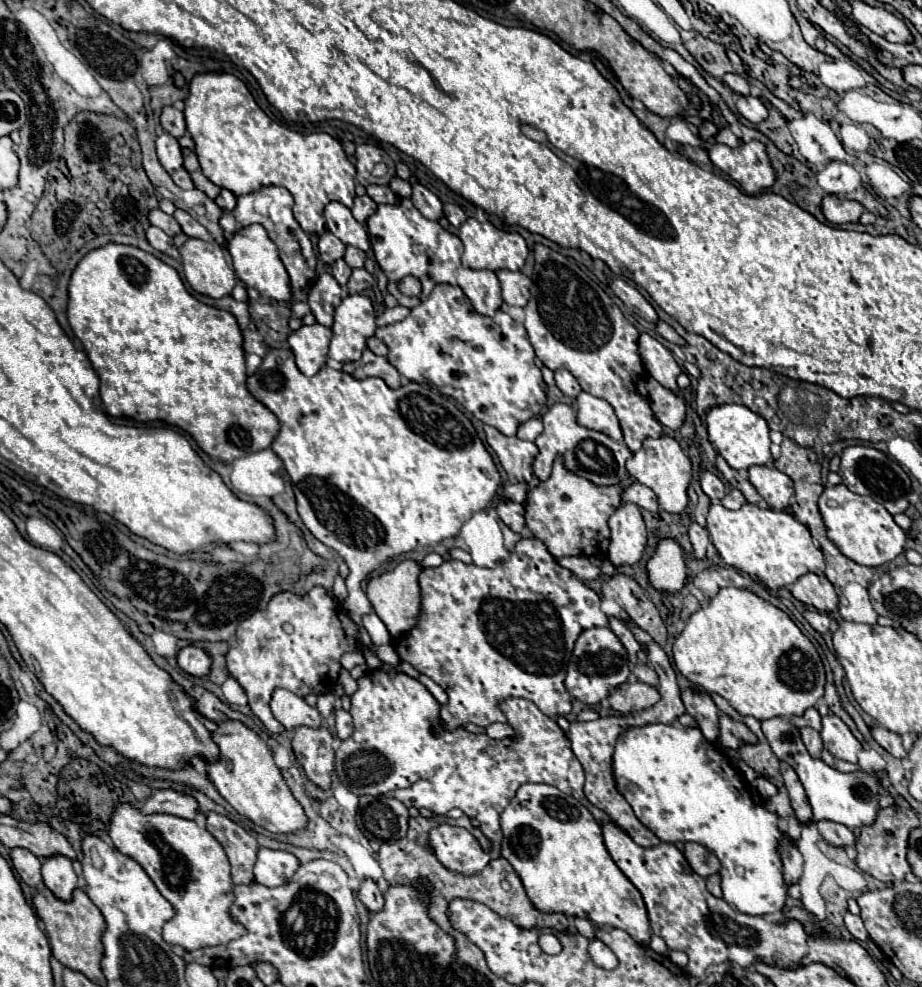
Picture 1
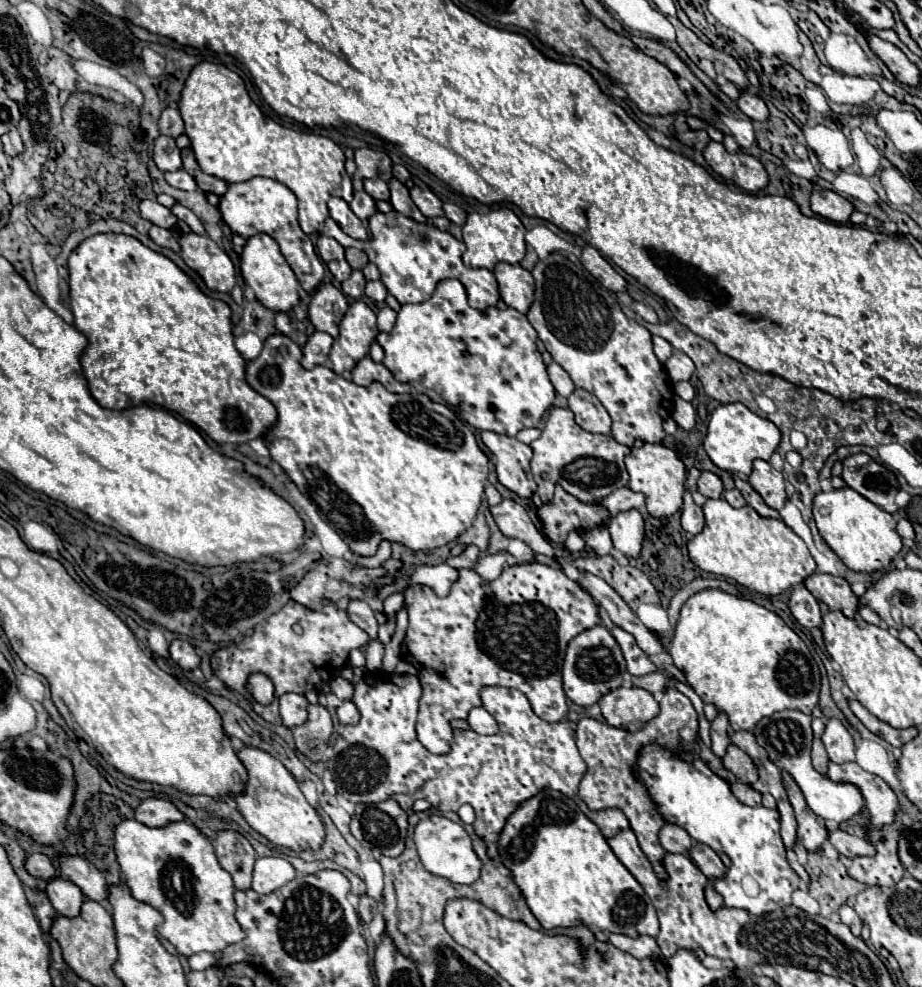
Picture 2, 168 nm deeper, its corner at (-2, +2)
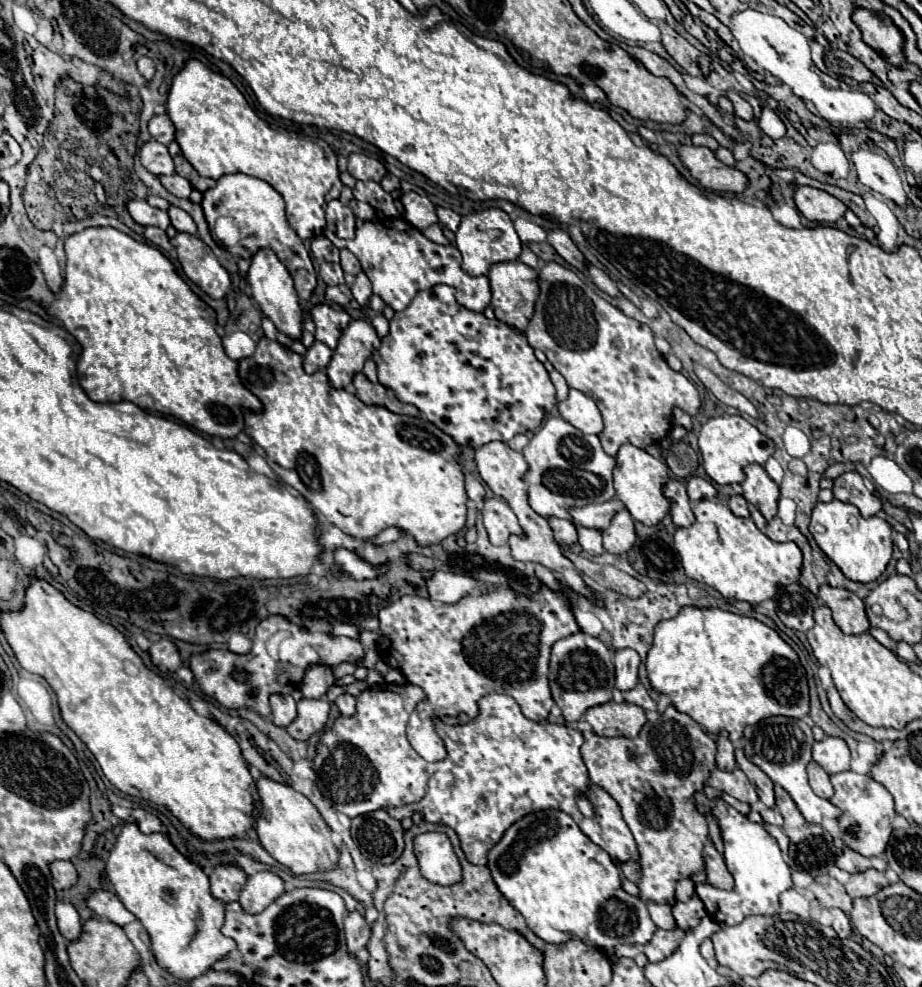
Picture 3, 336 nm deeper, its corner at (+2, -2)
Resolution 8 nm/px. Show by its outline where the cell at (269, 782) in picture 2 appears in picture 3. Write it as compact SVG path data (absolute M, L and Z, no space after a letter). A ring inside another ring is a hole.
M261 777L257 781L259 797L263 803L261 817L257 819L257 835L263 849L285 865L295 875L309 875L315 871L331 871L337 867L339 851L331 841L331 829L323 821L317 807L293 787Z

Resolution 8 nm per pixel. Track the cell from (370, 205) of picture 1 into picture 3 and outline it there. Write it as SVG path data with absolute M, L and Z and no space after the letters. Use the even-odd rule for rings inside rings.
M351 199L351 201L349 201L349 207L353 209L355 217L359 217L359 219L363 219L363 221L369 221L369 219L375 217L375 209L373 209L369 203L361 203L361 201L357 201L357 199Z

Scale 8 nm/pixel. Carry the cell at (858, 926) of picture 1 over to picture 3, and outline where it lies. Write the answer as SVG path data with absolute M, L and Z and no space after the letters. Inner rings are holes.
M831 909L831 915L833 915L833 925L831 927L837 931L837 935L841 939L849 937L849 933L851 933L851 921L849 921L849 917L841 909Z

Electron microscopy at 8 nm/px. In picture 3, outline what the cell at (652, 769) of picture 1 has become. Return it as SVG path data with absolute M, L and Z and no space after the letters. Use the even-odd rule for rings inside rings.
M695 793L697 805L707 815L713 813L719 819L723 829L725 843L725 861L727 869L735 879L733 891L721 891L709 885L697 885L697 895L705 903L709 917L713 917L721 925L737 925L741 919L749 915L773 915L779 909L779 895L793 887L791 869L787 867L777 841L765 831L763 825L751 823L747 815L741 815L733 807L729 807L723 799L709 801L703 793Z

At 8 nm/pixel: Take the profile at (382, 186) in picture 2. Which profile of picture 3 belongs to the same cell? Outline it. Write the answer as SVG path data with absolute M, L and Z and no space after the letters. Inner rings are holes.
M357 181L353 195L357 201L365 201L369 203L373 209L381 211L387 217L397 217L397 209L393 205L393 197L383 191L383 187L375 181Z

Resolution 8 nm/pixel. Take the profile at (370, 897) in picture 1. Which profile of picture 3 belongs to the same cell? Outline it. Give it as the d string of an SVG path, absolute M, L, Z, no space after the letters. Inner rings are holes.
M349 913L345 917L345 937L347 937L347 951L349 955L357 955L369 941L371 927L359 913Z

